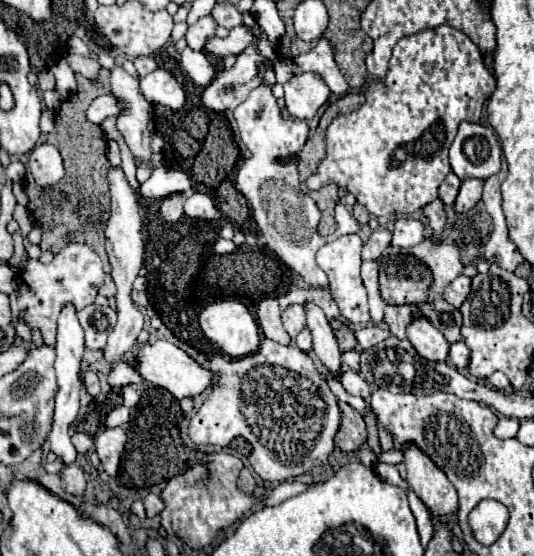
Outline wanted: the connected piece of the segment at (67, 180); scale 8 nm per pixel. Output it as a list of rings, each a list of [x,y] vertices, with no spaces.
[[[102,69],[100,79],[96,83],[88,81],[80,73],[76,75],[78,89],[66,101],[62,101],[60,111],[56,111],[56,131],[62,131],[62,159],[66,175],[50,187],[40,187],[34,183],[32,175],[26,173],[24,191],[28,195],[28,209],[42,227],[42,251],[52,251],[54,255],[60,253],[70,241],[88,245],[94,253],[100,255],[106,273],[110,273],[110,263],[104,251],[104,229],[106,221],[110,219],[110,191],[108,191],[108,171],[110,163],[106,159],[106,139],[100,125],[90,123],[86,119],[86,109],[90,103],[110,91],[110,71]]]

